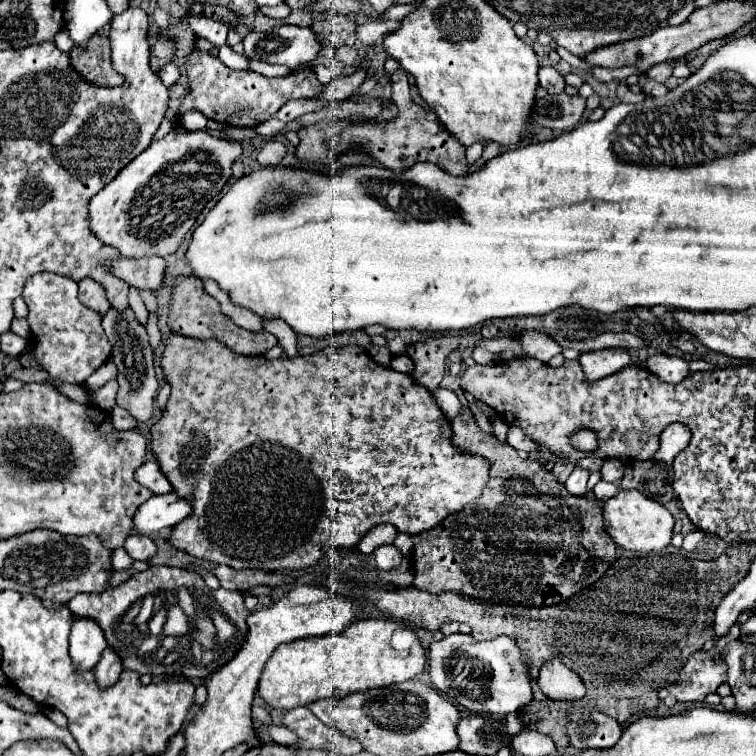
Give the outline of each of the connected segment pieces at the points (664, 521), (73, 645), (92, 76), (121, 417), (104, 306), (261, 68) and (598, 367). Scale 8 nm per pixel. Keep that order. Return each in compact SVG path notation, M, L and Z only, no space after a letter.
M621 489L611 499L603 501L603 521L607 535L619 547L627 551L643 551L643 553L661 551L663 547L667 547L671 543L673 525L675 525L675 519L663 505L641 495L639 491L625 491L625 489Z
M77 619L69 635L69 655L75 671L93 671L107 649L103 631L95 621Z
M93 35L85 49L73 47L69 59L71 67L95 87L115 87L123 83L123 77L111 67L111 49L107 37Z
M115 407L115 409L111 409L109 415L111 415L111 423L113 423L113 427L119 429L119 431L127 431L127 429L131 429L131 427L135 425L135 421L131 419L131 415L129 415L125 409Z
M83 279L79 281L79 301L89 307L91 311L97 311L101 317L109 311L109 301L105 297L105 291L101 289L99 283L95 283L93 279Z
M251 61L251 67L255 69L255 73L267 75L267 77L281 77L281 75L289 73L287 67L281 67L281 65L261 65L257 61Z
M603 349L603 351L589 351L581 353L579 357L585 379L597 381L609 377L625 367L631 365L631 355L625 349Z

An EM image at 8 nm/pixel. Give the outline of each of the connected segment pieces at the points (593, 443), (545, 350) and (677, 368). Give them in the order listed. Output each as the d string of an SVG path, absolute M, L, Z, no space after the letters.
M581 429L570 437L570 442L577 450L590 452L596 449L598 439L593 431Z
M525 331L519 335L517 341L523 357L533 357L541 363L547 363L553 355L561 353L561 345L541 331Z
M651 355L645 361L645 365L661 381L669 381L669 383L679 383L679 381L683 381L689 375L687 361L683 361L679 357L671 357L671 355Z

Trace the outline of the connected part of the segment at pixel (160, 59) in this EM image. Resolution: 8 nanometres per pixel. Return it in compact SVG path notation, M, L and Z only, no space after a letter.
M161 39L161 41L151 49L151 69L153 69L153 71L159 71L163 65L167 65L167 63L171 61L171 57L173 57L173 51L175 51L175 47L173 47L169 41Z

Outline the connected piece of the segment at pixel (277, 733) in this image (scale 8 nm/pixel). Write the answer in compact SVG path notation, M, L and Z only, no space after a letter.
M269 725L265 729L275 743L293 743L295 741L295 735L289 729L285 729L283 725Z

